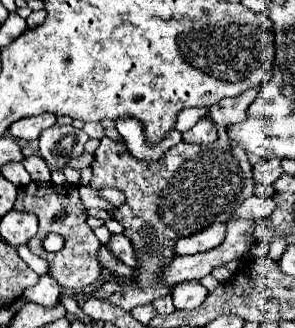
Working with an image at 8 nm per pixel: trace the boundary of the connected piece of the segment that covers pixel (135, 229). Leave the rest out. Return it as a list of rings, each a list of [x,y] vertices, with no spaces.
[[[253,87],[239,97],[225,97],[211,107],[211,119],[217,123],[219,139],[209,147],[173,147],[165,153],[165,159],[157,163],[137,163],[133,155],[123,151],[123,145],[105,137],[101,139],[95,161],[91,165],[91,187],[115,187],[125,195],[125,203],[113,211],[115,219],[125,227],[125,237],[135,245],[139,267],[135,269],[135,287],[125,287],[119,295],[111,295],[109,301],[125,311],[137,305],[151,303],[153,299],[167,295],[169,289],[157,283],[159,269],[173,259],[173,243],[179,237],[187,237],[207,229],[213,223],[227,223],[233,209],[237,209],[247,197],[253,195],[255,179],[247,153],[241,147],[233,147],[223,127],[245,119],[245,111],[257,97],[259,87]]]

